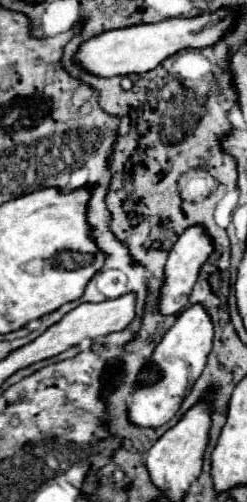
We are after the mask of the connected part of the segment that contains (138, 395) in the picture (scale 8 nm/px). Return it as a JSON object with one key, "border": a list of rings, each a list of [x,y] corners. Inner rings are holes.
{"border":[[[195,303],[177,317],[175,325],[165,333],[161,343],[157,345],[151,361],[163,371],[163,377],[151,385],[151,387],[135,387],[133,401],[129,405],[129,419],[131,423],[139,427],[157,427],[173,419],[173,415],[179,411],[185,395],[195,385],[197,377],[201,375],[207,355],[213,347],[213,323],[203,303]]]}

